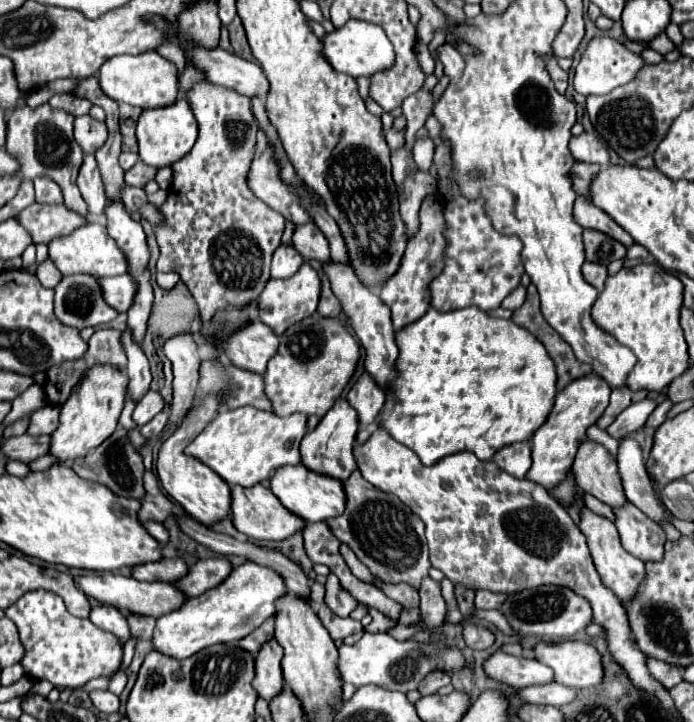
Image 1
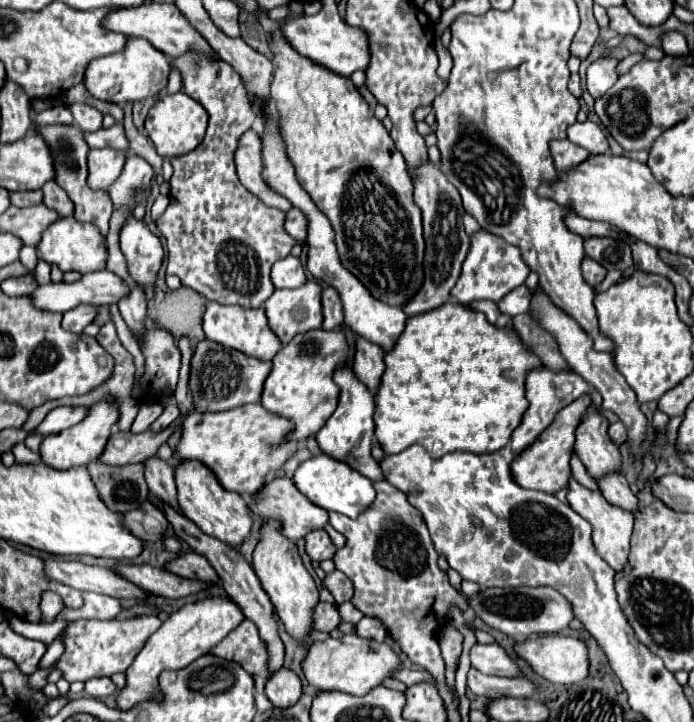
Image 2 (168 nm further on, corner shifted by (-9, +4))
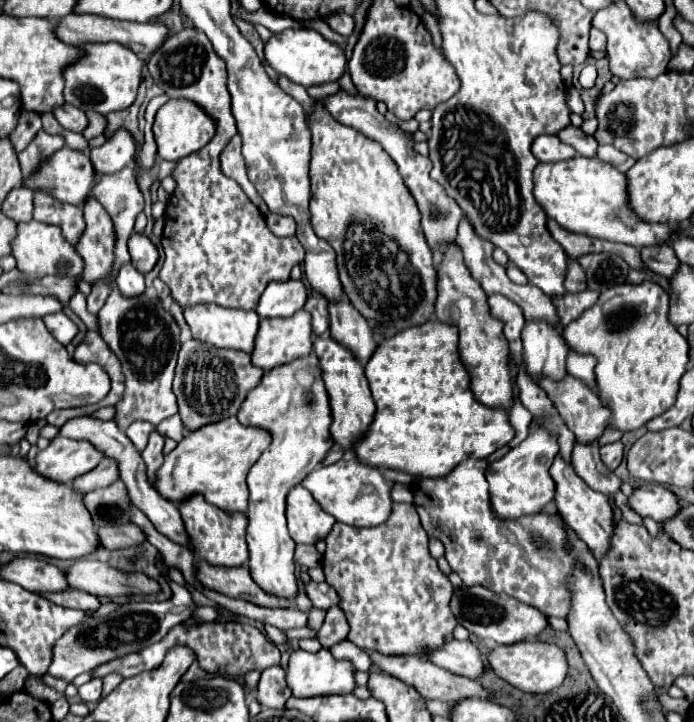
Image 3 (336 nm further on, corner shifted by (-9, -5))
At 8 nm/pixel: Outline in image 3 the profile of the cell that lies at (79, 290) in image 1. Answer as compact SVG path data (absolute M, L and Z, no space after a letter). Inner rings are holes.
M65 313L47 315L45 325L47 325L49 331L53 331L55 339L59 339L59 343L63 343L63 345L69 345L71 339L79 333L79 327Z

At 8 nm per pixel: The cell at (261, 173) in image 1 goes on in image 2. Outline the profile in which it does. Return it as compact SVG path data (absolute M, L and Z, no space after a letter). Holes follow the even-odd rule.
M247 130L241 138L239 138L239 146L235 150L235 168L237 168L237 176L241 180L241 184L251 190L251 194L255 194L265 206L277 208L277 210L291 210L289 200L285 200L279 194L273 194L267 184L261 178L261 138L257 132Z

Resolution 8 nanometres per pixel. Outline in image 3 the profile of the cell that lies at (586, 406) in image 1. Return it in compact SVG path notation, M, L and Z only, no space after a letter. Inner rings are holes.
M535 429L529 433L529 437L513 447L501 461L495 461L489 465L487 481L489 481L489 493L491 493L491 505L499 517L519 517L541 511L549 501L555 497L555 483L549 475L549 467L559 455L559 443L557 435L553 435L549 429Z

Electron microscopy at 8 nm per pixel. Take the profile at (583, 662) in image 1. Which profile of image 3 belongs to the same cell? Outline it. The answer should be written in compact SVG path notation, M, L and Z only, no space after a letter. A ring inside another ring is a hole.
M523 641L515 645L495 647L493 653L489 655L489 663L501 679L527 693L549 693L561 687L569 667L565 651L555 643L543 643L543 641Z

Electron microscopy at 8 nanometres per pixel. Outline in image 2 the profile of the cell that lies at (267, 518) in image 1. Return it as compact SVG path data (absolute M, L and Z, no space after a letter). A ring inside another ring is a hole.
M275 478L273 482L269 482L261 490L261 494L259 494L257 502L251 506L251 510L255 514L259 514L261 518L279 518L283 522L283 534L293 542L301 540L305 534L309 534L313 530L323 528L329 522L327 510L323 510L321 506L315 506L309 498L305 498L305 494L301 494L297 490L297 486L291 478Z

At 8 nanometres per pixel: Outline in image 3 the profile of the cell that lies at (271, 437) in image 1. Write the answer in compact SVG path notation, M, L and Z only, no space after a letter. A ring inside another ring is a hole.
M229 417L207 427L185 433L183 441L165 455L165 463L157 471L157 491L179 503L189 495L201 493L205 499L225 511L247 511L249 489L247 489L247 471L271 443L271 433L261 427L245 427L237 417Z

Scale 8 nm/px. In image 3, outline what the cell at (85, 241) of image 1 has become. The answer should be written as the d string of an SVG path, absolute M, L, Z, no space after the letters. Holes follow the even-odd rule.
M29 221L19 223L19 233L13 243L13 257L17 259L17 267L29 275L29 279L37 279L43 275L59 275L59 277L81 277L85 269L85 261L77 253L77 249L63 237L61 229L55 225Z

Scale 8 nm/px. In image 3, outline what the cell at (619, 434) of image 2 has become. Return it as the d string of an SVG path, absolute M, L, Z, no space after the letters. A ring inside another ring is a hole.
M615 441L615 443L607 443L601 447L601 459L603 463L615 471L615 467L621 463L623 459L623 443L621 441Z

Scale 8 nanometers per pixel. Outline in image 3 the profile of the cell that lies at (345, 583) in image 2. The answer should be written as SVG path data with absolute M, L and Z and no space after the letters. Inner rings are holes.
M307 583L305 585L309 599L313 601L313 607L321 607L321 609L329 609L333 605L339 605L339 593L329 587L329 583Z

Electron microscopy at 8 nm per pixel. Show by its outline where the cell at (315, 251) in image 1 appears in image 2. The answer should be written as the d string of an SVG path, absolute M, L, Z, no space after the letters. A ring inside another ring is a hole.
M293 208L293 210L289 210L285 214L285 230L295 240L301 240L301 242L307 240L307 220L305 220L305 216L303 216L301 210Z

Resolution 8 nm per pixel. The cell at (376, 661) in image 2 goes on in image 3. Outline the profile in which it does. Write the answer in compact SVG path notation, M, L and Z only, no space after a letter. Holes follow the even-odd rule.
M297 649L291 653L289 667L287 667L287 683L295 697L317 697L317 695L331 695L331 693L353 693L355 683L355 665L347 659L335 659L329 649L319 649L317 653L309 653Z

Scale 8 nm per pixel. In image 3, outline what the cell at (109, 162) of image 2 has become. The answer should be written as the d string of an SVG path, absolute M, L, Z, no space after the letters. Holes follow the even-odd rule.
M119 129L105 145L93 147L89 157L97 175L111 175L133 163L135 141L125 129Z

